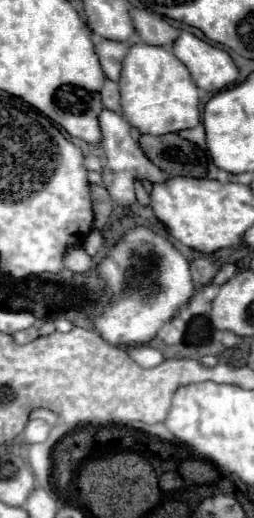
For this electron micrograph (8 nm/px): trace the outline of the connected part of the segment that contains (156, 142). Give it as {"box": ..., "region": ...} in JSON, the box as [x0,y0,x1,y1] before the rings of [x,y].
{"box":[140,133,208,179],"region":[[[166,133],[162,137],[142,135],[140,145],[144,153],[170,177],[204,179],[208,173],[208,155],[178,133]]]}

